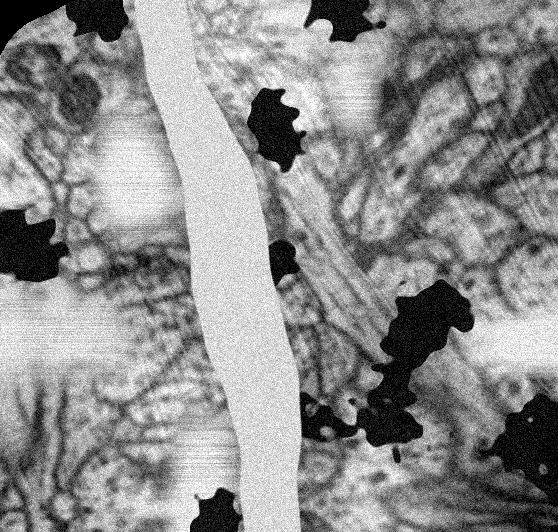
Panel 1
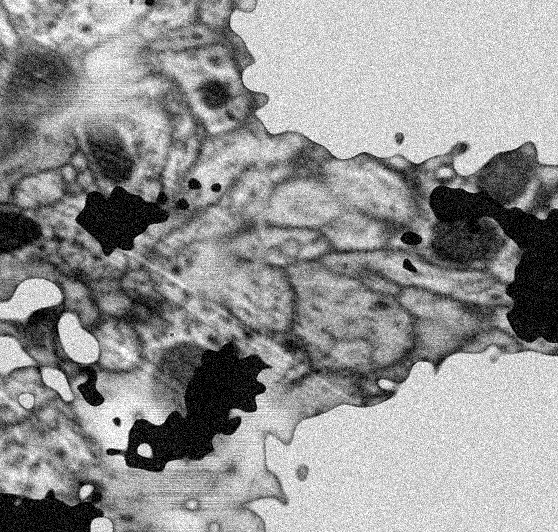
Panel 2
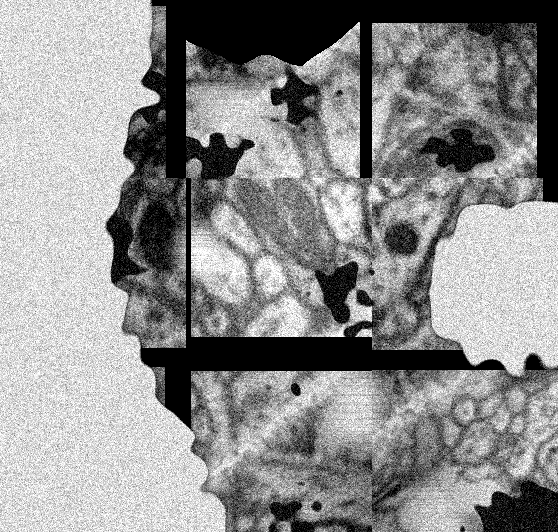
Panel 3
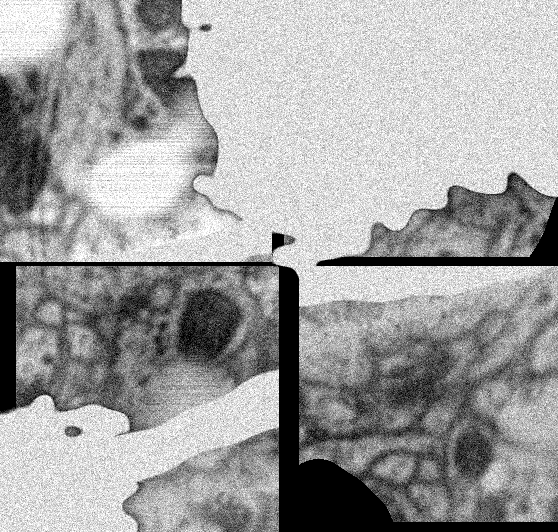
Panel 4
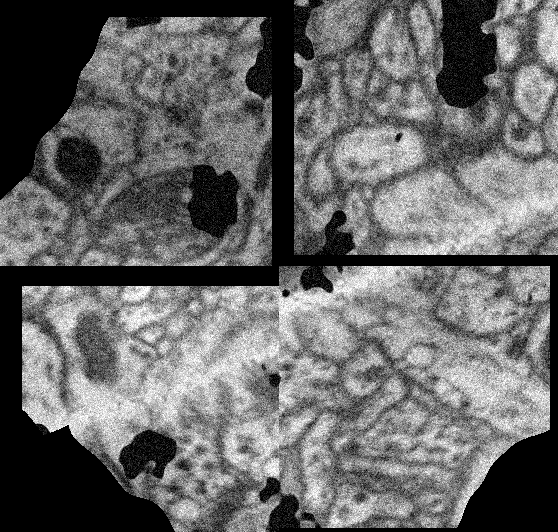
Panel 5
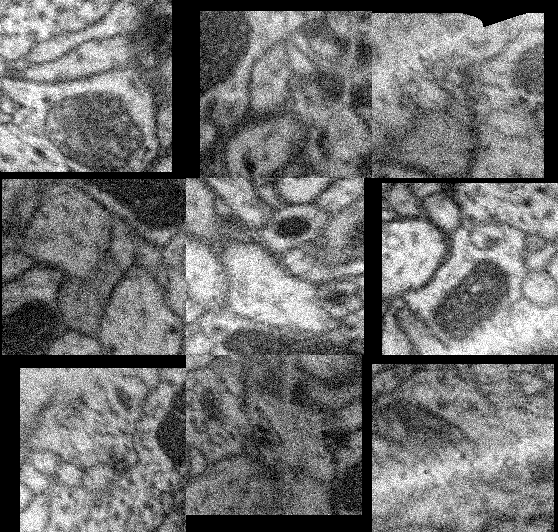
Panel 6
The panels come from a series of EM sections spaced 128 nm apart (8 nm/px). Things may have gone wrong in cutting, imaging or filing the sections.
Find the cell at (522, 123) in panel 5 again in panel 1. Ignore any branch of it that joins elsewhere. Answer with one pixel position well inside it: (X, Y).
(530, 157)

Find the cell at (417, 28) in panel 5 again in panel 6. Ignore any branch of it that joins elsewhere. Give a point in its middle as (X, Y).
(344, 194)

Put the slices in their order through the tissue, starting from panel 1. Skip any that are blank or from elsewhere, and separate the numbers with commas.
1, 3, 5, 6, 4, 2

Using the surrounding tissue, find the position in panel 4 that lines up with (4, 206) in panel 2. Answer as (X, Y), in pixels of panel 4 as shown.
(219, 359)

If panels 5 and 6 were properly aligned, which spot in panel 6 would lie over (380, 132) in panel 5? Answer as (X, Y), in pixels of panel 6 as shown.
(216, 216)

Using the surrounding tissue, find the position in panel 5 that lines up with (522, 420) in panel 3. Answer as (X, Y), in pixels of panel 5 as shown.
(178, 340)

